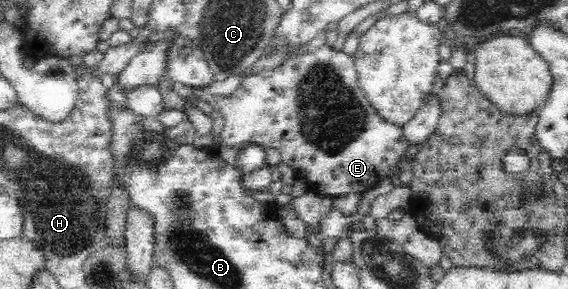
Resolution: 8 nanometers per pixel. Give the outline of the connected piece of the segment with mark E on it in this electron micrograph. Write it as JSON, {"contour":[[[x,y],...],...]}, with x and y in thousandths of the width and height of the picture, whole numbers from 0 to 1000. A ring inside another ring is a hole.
{"contour":[[[567,152],[563,166],[556,173],[546,173],[535,180],[535,187],[516,190],[511,204],[498,215],[498,221],[488,228],[484,239],[463,239],[454,246],[452,256],[430,266],[423,298],[405,332],[382,336],[366,318],[359,318],[356,308],[347,311],[347,332],[356,339],[361,353],[373,360],[382,353],[389,370],[389,394],[398,422],[391,436],[391,450],[384,457],[384,498],[398,519],[415,519],[428,498],[451,495],[460,498],[467,512],[475,519],[489,519],[493,533],[495,561],[502,561],[511,581],[514,581],[521,619],[537,626],[542,661],[565,671],[567,678],[593,682],[600,668],[639,668],[644,657],[658,651],[669,623],[676,623],[683,609],[683,592],[690,574],[697,571],[704,554],[704,543],[718,519],[720,498],[711,484],[708,471],[708,439],[697,436],[687,422],[681,422],[676,408],[665,398],[665,388],[655,370],[644,329],[639,325],[636,298],[629,280],[629,256],[625,253],[625,228],[620,215],[620,197],[599,173],[588,173],[579,152]]]}

